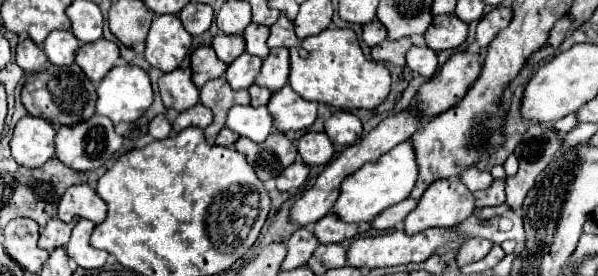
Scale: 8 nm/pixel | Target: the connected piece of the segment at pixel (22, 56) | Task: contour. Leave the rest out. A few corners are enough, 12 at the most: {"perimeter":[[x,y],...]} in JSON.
{"perimeter":[[30,38],[16,46],[16,62],[24,72],[44,72],[48,58]]}

